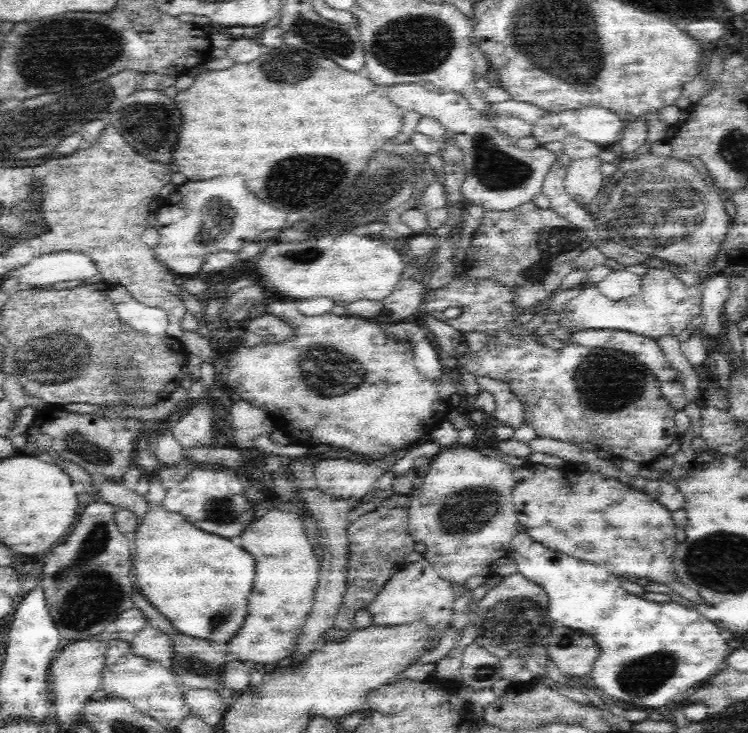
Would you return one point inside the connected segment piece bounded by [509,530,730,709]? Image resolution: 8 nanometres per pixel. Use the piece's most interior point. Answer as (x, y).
(651, 654)

